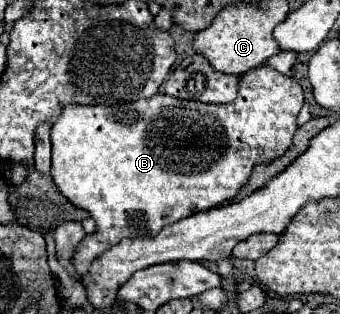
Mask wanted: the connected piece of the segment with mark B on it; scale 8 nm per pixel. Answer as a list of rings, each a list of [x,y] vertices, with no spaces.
[[[258,67],[240,77],[238,91],[238,97],[226,105],[154,95],[150,101],[140,99],[114,107],[66,105],[62,109],[58,121],[50,129],[50,175],[58,193],[78,209],[86,209],[98,225],[98,231],[84,237],[72,253],[72,265],[78,275],[84,275],[98,255],[124,237],[154,235],[166,225],[234,199],[248,181],[254,165],[262,163],[262,159],[274,159],[290,147],[298,129],[296,115],[304,103],[298,81],[270,67]]]

